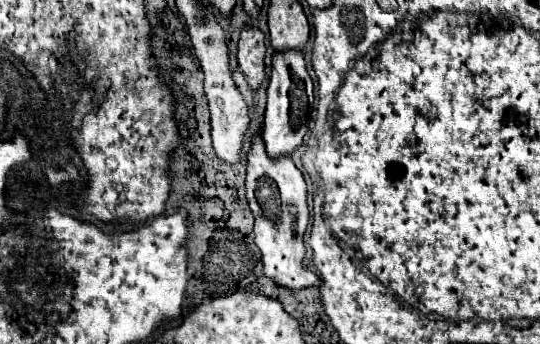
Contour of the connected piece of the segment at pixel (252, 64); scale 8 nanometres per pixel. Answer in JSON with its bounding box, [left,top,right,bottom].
[238,27,266,91]

